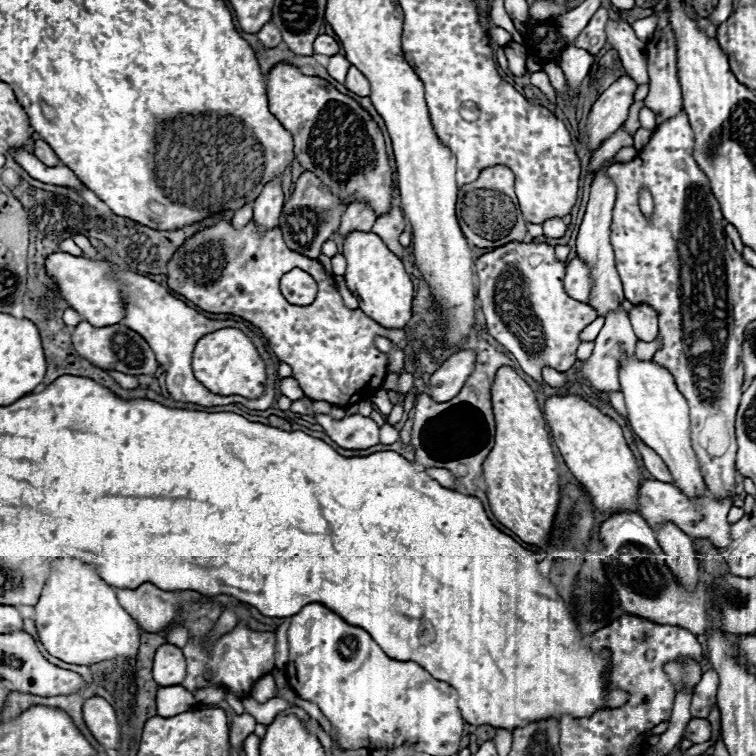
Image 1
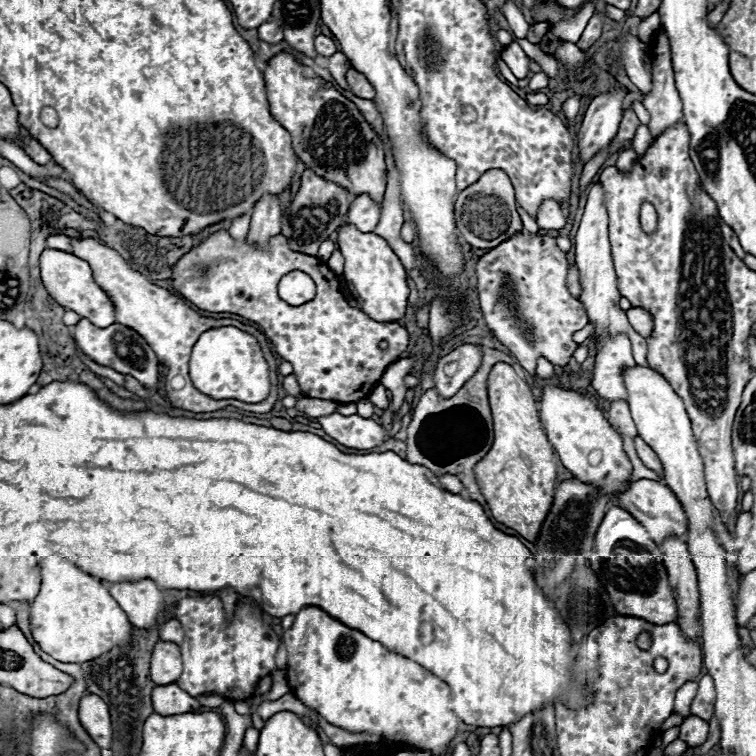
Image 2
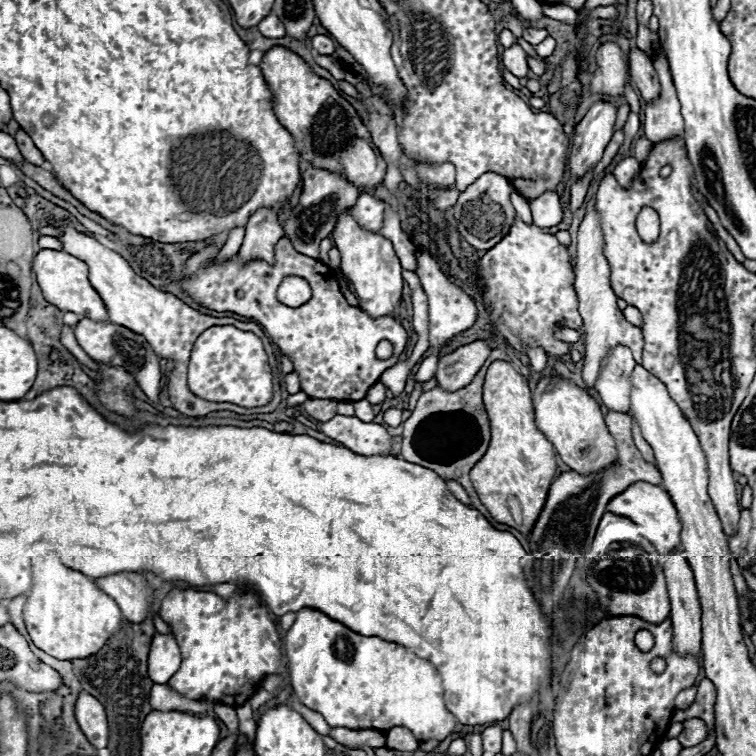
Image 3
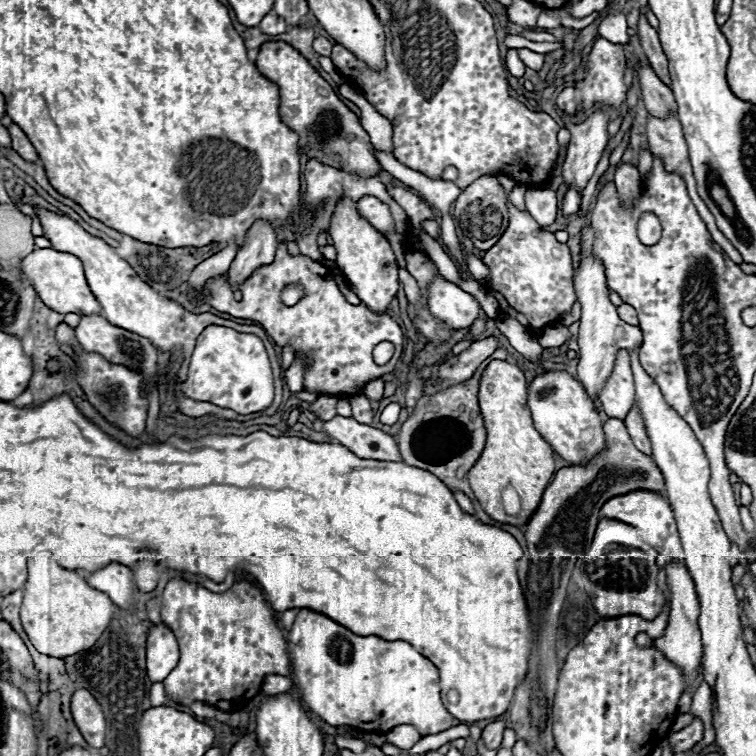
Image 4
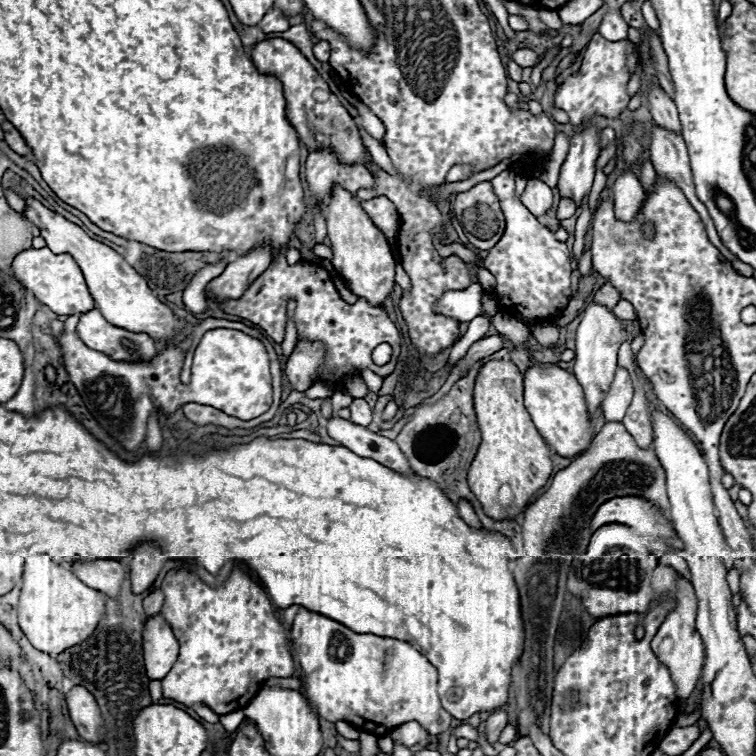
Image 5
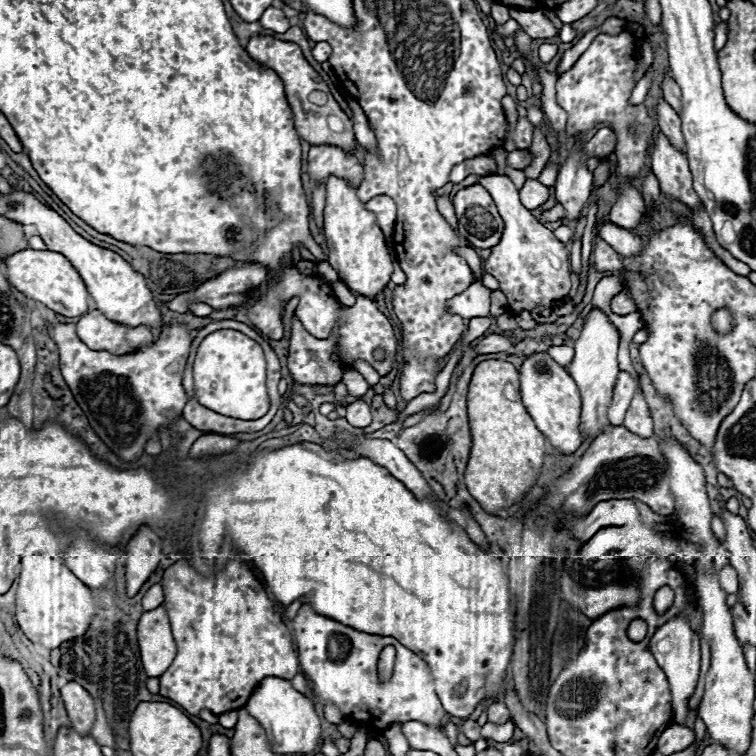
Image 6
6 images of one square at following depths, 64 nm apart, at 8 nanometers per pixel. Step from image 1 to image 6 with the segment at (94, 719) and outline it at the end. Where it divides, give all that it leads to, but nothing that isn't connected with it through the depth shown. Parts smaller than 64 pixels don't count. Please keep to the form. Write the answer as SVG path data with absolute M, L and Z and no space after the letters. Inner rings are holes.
M68 682L66 686L62 686L60 694L66 706L68 718L72 722L72 728L84 736L90 734L92 722L96 718L96 710L88 690L84 690L78 682Z

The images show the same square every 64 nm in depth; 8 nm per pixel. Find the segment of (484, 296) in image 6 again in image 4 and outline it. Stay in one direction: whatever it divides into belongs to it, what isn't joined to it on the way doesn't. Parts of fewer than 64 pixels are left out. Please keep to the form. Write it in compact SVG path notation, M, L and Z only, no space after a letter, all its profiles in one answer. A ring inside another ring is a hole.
M434 280L430 284L430 312L436 316L442 324L458 330L458 328L470 328L472 322L480 314L480 304L476 296L460 290L456 284L450 284L446 280Z

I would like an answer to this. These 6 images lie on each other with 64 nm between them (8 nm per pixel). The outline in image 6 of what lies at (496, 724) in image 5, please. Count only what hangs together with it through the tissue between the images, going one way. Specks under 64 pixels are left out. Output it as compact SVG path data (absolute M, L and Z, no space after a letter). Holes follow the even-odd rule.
M502 700L490 704L488 708L488 722L494 722L494 724L504 724L510 720L510 712L506 708L506 704Z

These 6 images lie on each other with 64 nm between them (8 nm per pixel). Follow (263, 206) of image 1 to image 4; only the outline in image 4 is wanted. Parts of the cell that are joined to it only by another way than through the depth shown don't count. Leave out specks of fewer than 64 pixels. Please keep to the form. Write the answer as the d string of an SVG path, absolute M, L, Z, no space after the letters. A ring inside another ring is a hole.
M254 224L248 230L246 244L244 244L244 248L238 250L230 270L226 274L226 282L234 284L232 286L234 294L238 294L238 286L244 280L248 280L254 274L254 270L258 270L274 260L276 246L278 246L278 238L270 224Z

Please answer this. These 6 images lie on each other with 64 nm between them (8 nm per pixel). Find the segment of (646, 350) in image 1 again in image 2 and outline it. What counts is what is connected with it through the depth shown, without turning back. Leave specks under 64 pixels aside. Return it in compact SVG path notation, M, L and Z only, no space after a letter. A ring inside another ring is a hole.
M592 184L590 194L588 194L588 204L576 234L576 268L580 272L580 286L582 286L582 294L580 294L580 302L586 310L588 322L594 324L594 334L592 334L592 352L596 354L604 340L600 338L604 336L618 336L618 334L626 334L632 342L632 354L634 360L640 362L642 366L646 364L646 338L642 338L626 320L626 312L620 310L618 300L620 300L620 292L616 288L616 274L614 274L614 266L612 266L612 256L610 256L610 242L608 242L608 214L604 208L604 190L600 188L600 184Z

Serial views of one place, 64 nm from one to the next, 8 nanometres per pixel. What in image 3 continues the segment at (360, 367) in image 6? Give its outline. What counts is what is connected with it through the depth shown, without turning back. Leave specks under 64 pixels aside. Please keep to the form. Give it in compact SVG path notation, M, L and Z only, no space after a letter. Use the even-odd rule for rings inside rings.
M376 382L372 388L368 388L368 392L366 392L366 400L370 402L370 404L382 404L384 402L384 392L386 392L386 386L382 384L382 382Z

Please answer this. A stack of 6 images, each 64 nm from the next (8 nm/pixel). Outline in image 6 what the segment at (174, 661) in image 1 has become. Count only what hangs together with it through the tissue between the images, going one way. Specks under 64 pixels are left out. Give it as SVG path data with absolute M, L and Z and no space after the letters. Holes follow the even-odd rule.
M164 604L140 616L136 634L138 634L138 648L146 674L162 676L176 656L176 644L170 632L170 622Z

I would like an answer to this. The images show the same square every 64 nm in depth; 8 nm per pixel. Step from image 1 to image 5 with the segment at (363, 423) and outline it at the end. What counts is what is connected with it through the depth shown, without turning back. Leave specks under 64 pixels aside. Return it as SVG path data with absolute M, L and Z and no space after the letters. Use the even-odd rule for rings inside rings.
M332 418L328 422L328 434L362 458L372 458L392 468L398 474L408 474L408 476L414 474L414 470L410 468L398 444L390 438L370 432L366 426L352 424L350 420L344 420L344 418Z

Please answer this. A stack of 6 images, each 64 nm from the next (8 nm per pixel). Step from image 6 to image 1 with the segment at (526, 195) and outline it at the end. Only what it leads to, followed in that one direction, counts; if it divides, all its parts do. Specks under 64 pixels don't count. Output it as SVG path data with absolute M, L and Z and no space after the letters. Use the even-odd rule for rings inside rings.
M548 218L542 222L542 228L548 238L560 238L566 232L566 224L562 218Z

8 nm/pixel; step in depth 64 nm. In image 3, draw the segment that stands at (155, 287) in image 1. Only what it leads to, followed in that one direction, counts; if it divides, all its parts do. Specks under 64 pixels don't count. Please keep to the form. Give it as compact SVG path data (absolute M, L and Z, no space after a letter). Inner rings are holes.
M50 220L48 226L52 228L58 228L60 234L56 236L60 242L62 242L62 250L80 258L82 262L88 264L88 278L90 278L90 284L94 286L94 290L100 294L106 310L108 310L108 318L112 324L118 324L118 326L126 326L128 330L132 332L138 332L142 334L148 344L154 348L154 352L162 358L168 358L172 360L176 366L170 374L170 382L168 382L168 392L170 392L170 400L174 404L174 408L186 416L206 416L210 412L216 412L216 410L228 410L228 412L236 412L236 414L270 414L276 410L276 406L280 404L280 382L278 382L278 374L280 374L280 368L278 368L278 362L276 362L276 356L274 356L274 348L272 348L272 342L270 338L262 332L262 328L254 322L238 322L234 318L214 318L214 316L208 316L208 314L200 314L198 310L186 306L182 300L178 300L176 296L168 294L168 292L162 292L158 288L154 288L152 284L148 284L148 280L140 278L132 268L130 264L120 256L116 254L114 250L106 248L104 244L100 244L96 238L80 232L74 224L70 224L68 220L60 222L60 220ZM210 326L236 326L240 330L246 330L246 332L254 332L256 336L262 338L264 346L266 346L266 352L270 356L270 366L274 370L274 398L270 404L266 406L260 406L260 408L240 408L240 406L234 406L234 404L218 404L218 402L208 402L208 400L200 400L196 398L188 386L186 386L186 368L188 368L188 360L190 360L190 350L196 342L196 338Z

